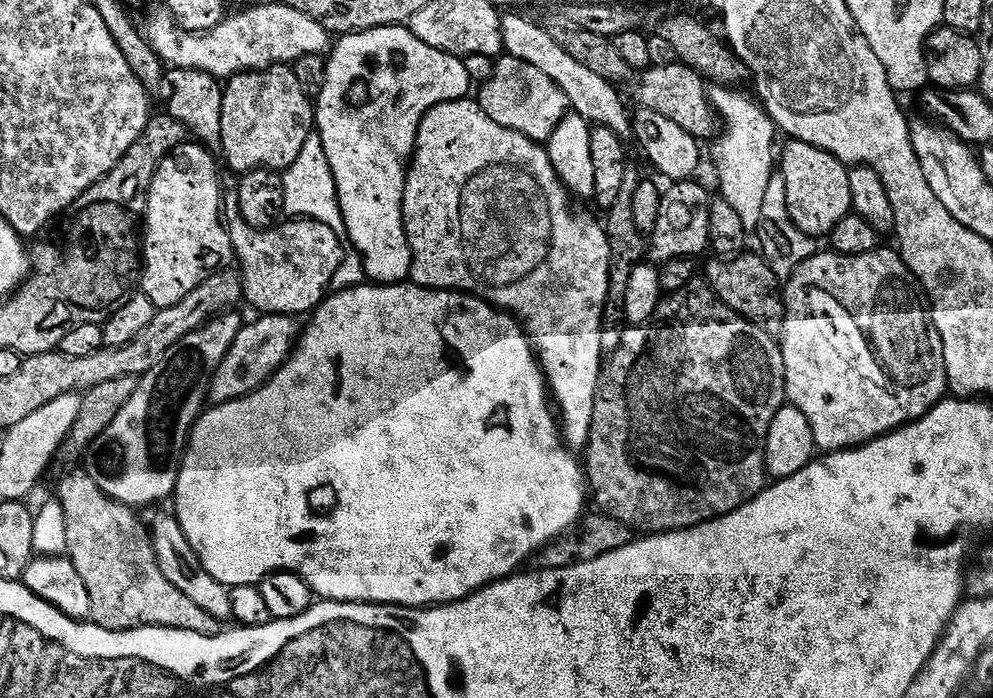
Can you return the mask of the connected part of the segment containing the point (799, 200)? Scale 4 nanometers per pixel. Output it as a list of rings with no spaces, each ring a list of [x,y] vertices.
[[[789,139],[778,156],[778,175],[786,182],[786,206],[798,230],[813,238],[827,237],[829,232],[852,212],[848,168],[836,156],[818,146]]]

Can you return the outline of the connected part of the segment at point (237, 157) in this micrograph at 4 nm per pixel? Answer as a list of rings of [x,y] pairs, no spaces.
[[[271,64],[268,68],[257,68],[250,72],[239,72],[237,76],[231,77],[223,85],[224,97],[222,98],[222,138],[220,139],[219,151],[224,152],[224,160],[236,171],[236,174],[252,172],[256,168],[266,168],[269,170],[286,170],[298,158],[298,150],[302,150],[302,145],[306,143],[306,138],[316,126],[316,109],[313,97],[308,96],[302,86],[298,86],[298,78],[294,78],[291,67],[286,64]]]

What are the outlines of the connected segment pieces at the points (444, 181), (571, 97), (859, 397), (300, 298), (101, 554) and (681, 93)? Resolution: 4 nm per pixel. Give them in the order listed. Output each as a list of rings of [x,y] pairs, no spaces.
[[[465,98],[451,100],[445,104],[434,106],[422,118],[416,150],[412,154],[408,165],[408,177],[404,183],[404,201],[402,214],[404,215],[404,233],[412,251],[411,283],[423,288],[443,288],[450,292],[467,292],[479,300],[494,305],[516,317],[524,335],[538,353],[540,368],[544,371],[544,379],[555,407],[560,407],[559,415],[562,417],[562,439],[569,449],[587,449],[590,426],[594,418],[594,398],[598,390],[598,378],[602,367],[602,330],[605,326],[604,306],[608,303],[608,283],[610,282],[610,242],[604,233],[604,225],[599,219],[588,216],[572,216],[570,193],[558,178],[554,166],[548,157],[547,147],[543,143],[526,138],[506,126],[498,126],[494,118],[483,112],[475,99]]]
[[[508,14],[503,17],[504,52],[514,58],[522,58],[522,62],[530,62],[530,66],[538,66],[538,70],[542,70],[542,74],[546,74],[546,78],[550,78],[550,82],[554,82],[558,90],[566,94],[569,109],[586,118],[589,124],[611,128],[621,138],[631,137],[634,132],[634,120],[630,115],[630,108],[628,112],[619,90],[616,89],[619,87],[613,81],[594,74],[594,70],[582,66],[582,62],[576,61],[571,54],[566,54],[566,50],[562,50],[562,46],[551,31],[548,33],[542,25],[535,24],[524,16],[527,15]]]
[[[885,246],[877,247],[870,254],[858,254],[857,256],[839,256],[831,250],[817,251],[806,262],[796,267],[795,272],[788,277],[786,287],[783,289],[784,298],[784,330],[779,333],[778,343],[784,359],[784,391],[786,400],[791,407],[802,410],[806,414],[806,422],[810,422],[810,430],[814,434],[814,442],[821,453],[842,452],[845,448],[856,448],[859,444],[865,444],[867,440],[876,440],[903,424],[919,420],[928,411],[945,399],[949,391],[946,378],[946,362],[942,354],[942,338],[938,330],[932,325],[929,309],[926,307],[925,297],[916,279],[916,275],[906,266],[906,262],[900,257],[899,251],[892,252]]]
[[[228,190],[222,196],[222,219],[230,234],[232,254],[244,282],[243,299],[265,316],[291,316],[311,313],[333,287],[332,279],[340,268],[342,241],[317,220],[288,218],[266,230],[246,226],[238,210],[238,194]]]
[[[83,470],[76,472],[68,472],[64,476],[64,481],[60,484],[60,493],[58,499],[65,511],[66,518],[66,546],[67,557],[72,561],[74,570],[78,570],[78,578],[82,578],[82,583],[86,586],[86,594],[90,594],[90,610],[92,611],[91,623],[102,626],[106,630],[114,630],[119,632],[126,628],[173,628],[174,630],[190,630],[194,634],[202,634],[203,636],[216,636],[222,630],[221,621],[213,618],[210,614],[206,614],[206,610],[200,609],[197,604],[190,602],[190,598],[186,598],[186,594],[182,594],[182,590],[177,590],[167,578],[162,575],[162,570],[158,570],[158,558],[156,551],[152,545],[152,534],[148,531],[148,525],[143,519],[136,517],[137,509],[130,504],[120,504],[116,500],[111,500],[102,490],[98,490],[98,486],[94,486],[94,480],[86,475]]]
[[[679,62],[671,63],[653,63],[652,67],[643,69],[635,77],[635,103],[646,110],[655,110],[657,114],[666,114],[670,122],[682,126],[682,130],[686,130],[686,134],[690,134],[695,140],[711,141],[718,132],[718,115],[709,100],[710,88],[705,77],[690,66]]]

